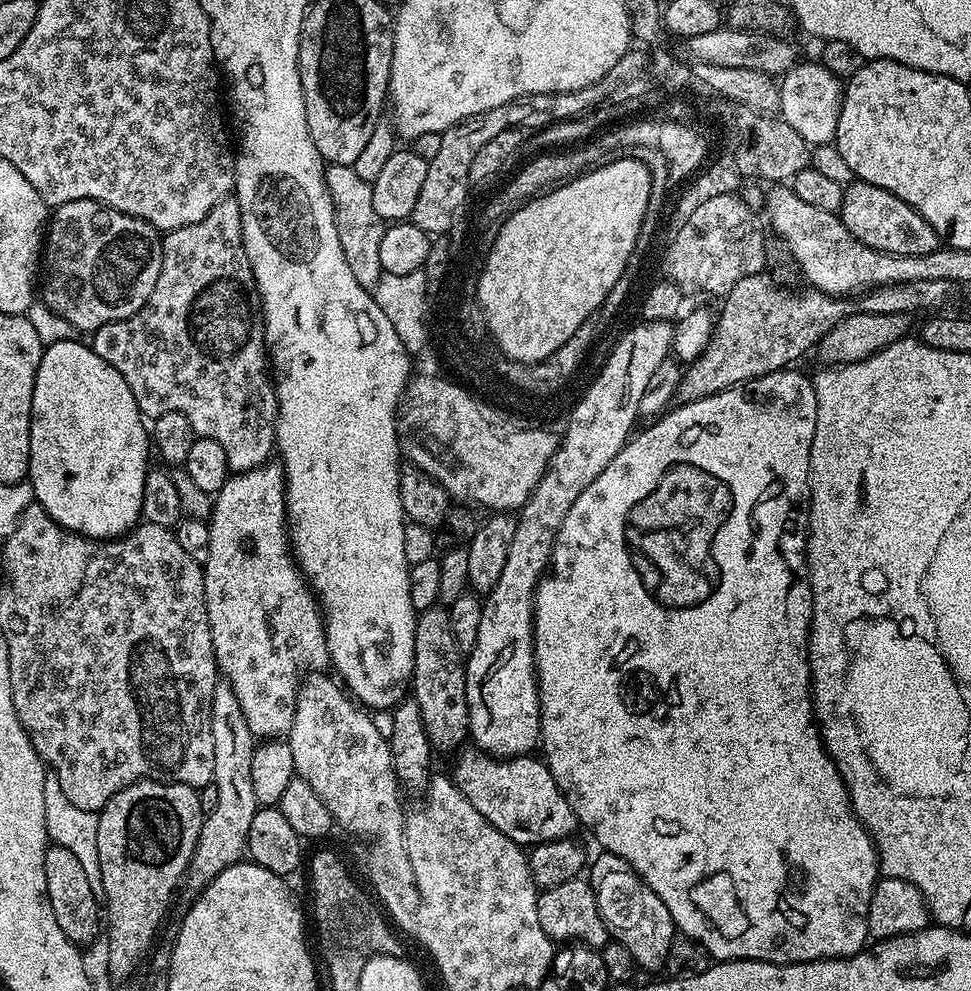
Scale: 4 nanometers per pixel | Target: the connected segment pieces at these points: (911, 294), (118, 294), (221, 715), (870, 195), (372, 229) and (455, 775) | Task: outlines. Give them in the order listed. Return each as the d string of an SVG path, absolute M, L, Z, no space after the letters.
M757 274L742 278L738 286L734 286L723 297L720 316L715 321L712 337L702 354L691 361L683 369L680 385L676 390L675 399L680 404L688 404L692 400L701 400L707 396L718 394L727 388L745 384L755 376L765 376L771 372L778 372L781 368L795 365L799 356L804 356L808 351L815 349L826 333L840 320L852 316L855 312L878 312L880 314L906 312L928 312L931 308L944 308L952 300L954 286L949 280L915 280L909 284L884 284L881 288L873 288L867 294L856 298L841 298L827 296L825 292L807 290L808 292L783 292L776 288L774 281L768 274Z
M75 200L59 205L46 225L42 249L42 301L77 327L80 334L91 334L115 320L133 316L150 298L154 282L162 270L161 233L152 224L127 216L96 200Z
M227 682L217 683L212 695L210 734L214 734L214 778L211 783L218 786L218 806L205 815L196 849L188 863L188 871L184 874L183 887L188 887L192 894L203 892L207 884L222 874L222 870L237 863L245 855L250 822L258 807L254 798L254 781L250 779L254 737L250 726L246 726L246 714L242 714L238 697Z
M861 180L845 187L838 215L846 230L850 230L858 242L892 256L925 256L942 244L940 236L925 222L920 212L902 202L902 198L890 190L870 186Z
M328 164L324 170L324 181L330 194L334 210L334 226L338 226L338 242L342 242L342 255L354 273L354 278L366 289L375 289L382 275L380 243L386 222L378 218L374 210L374 194L369 181L358 178L351 164Z
M468 746L459 753L450 779L466 794L466 802L502 830L506 838L521 846L535 846L552 840L571 837L578 821L570 802L562 794L558 782L550 774L548 765L535 755L497 758Z

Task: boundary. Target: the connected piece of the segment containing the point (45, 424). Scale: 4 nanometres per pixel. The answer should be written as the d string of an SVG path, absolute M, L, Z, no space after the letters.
M79 339L72 341L54 342L45 347L38 374L34 378L34 398L32 399L32 425L30 426L30 466L28 480L35 496L35 503L41 504L67 532L77 532L79 536L89 536L91 540L115 540L132 531L141 519L142 494L144 483L150 471L148 464L148 448L150 452L150 432L146 427L145 417L140 414L138 402L134 402L134 394L130 386L126 386L126 378L118 374L118 370L110 362L98 358L98 354L87 343L82 344Z

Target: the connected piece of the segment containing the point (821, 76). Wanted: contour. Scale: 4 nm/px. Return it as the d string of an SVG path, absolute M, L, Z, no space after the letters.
M798 62L783 76L779 77L780 106L779 119L785 120L790 130L802 134L802 138L810 146L830 144L836 139L838 114L842 99L841 77L830 74L823 64Z

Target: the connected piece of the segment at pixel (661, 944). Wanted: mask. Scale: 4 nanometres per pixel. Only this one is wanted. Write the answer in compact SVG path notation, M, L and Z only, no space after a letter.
M606 851L599 855L590 864L590 883L611 939L624 944L626 950L634 954L637 969L651 973L655 973L656 968L663 969L668 962L672 939L678 934L676 924L670 918L670 910L666 910L662 898L658 898L658 894L654 894L654 890L650 890L650 886L629 869L621 856Z

